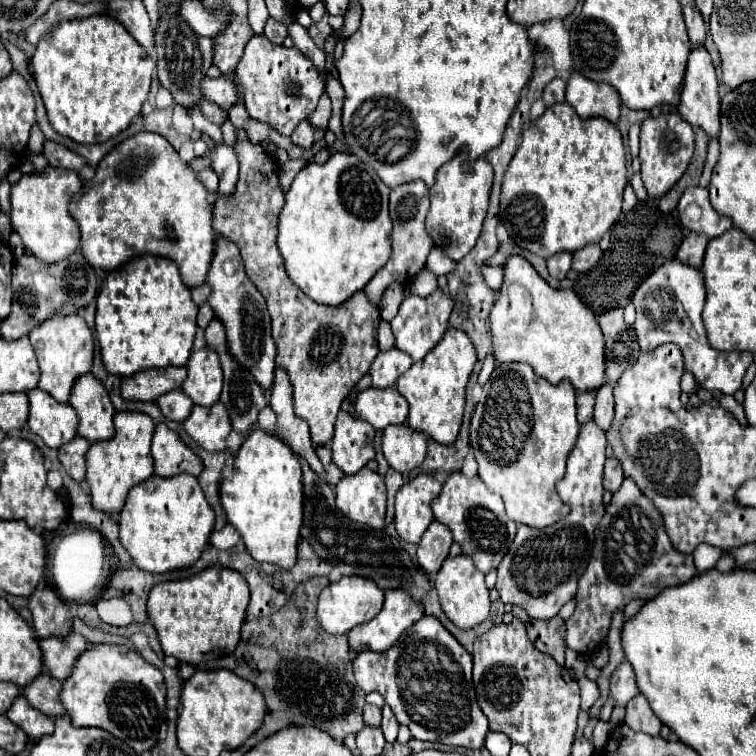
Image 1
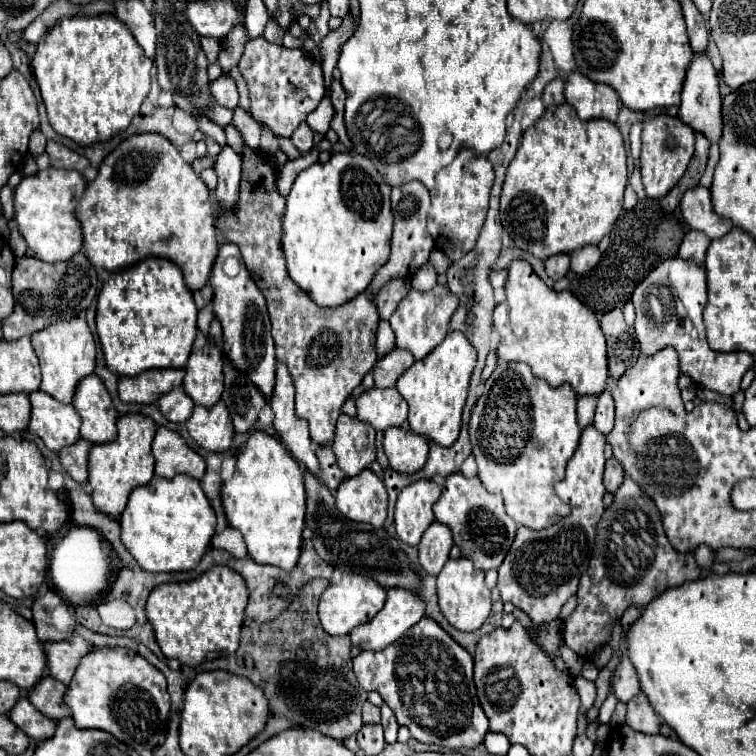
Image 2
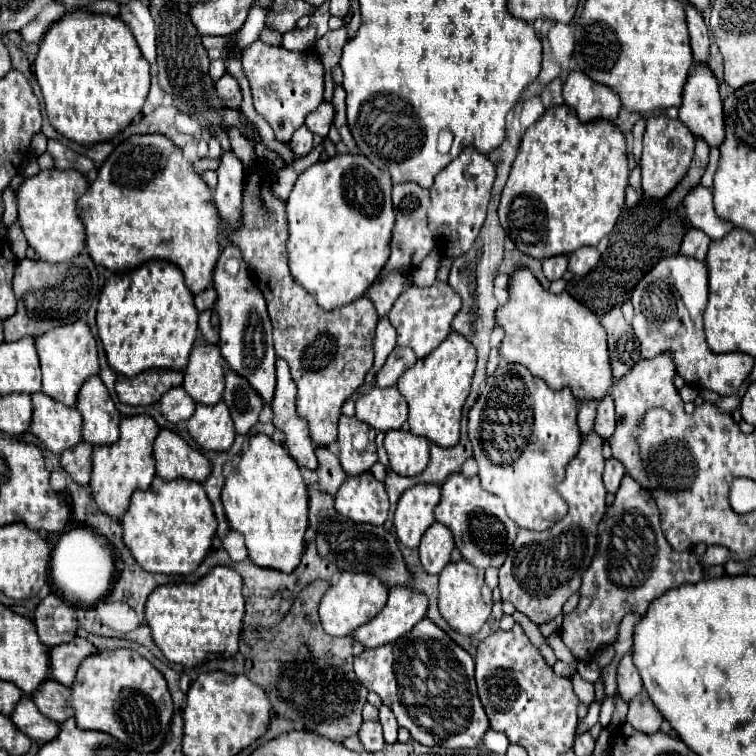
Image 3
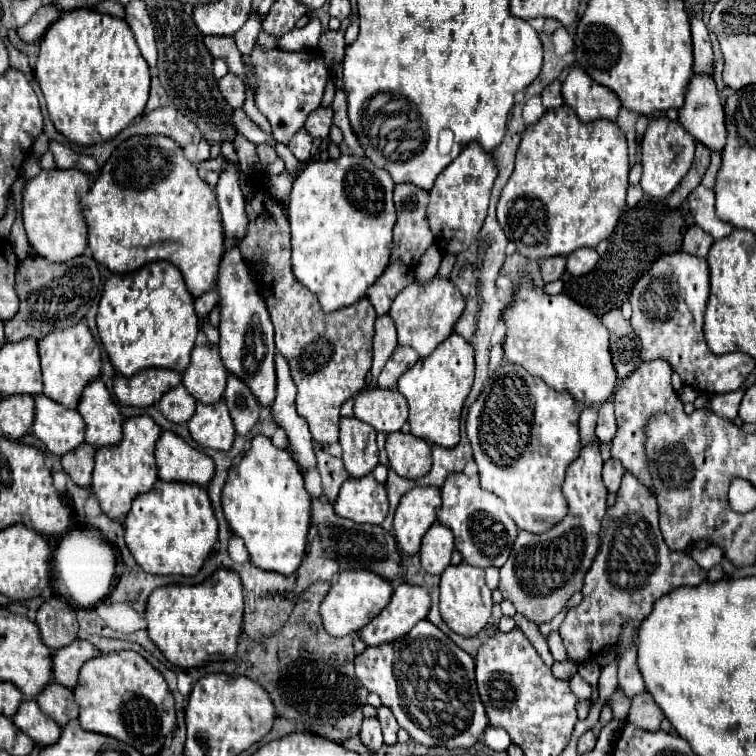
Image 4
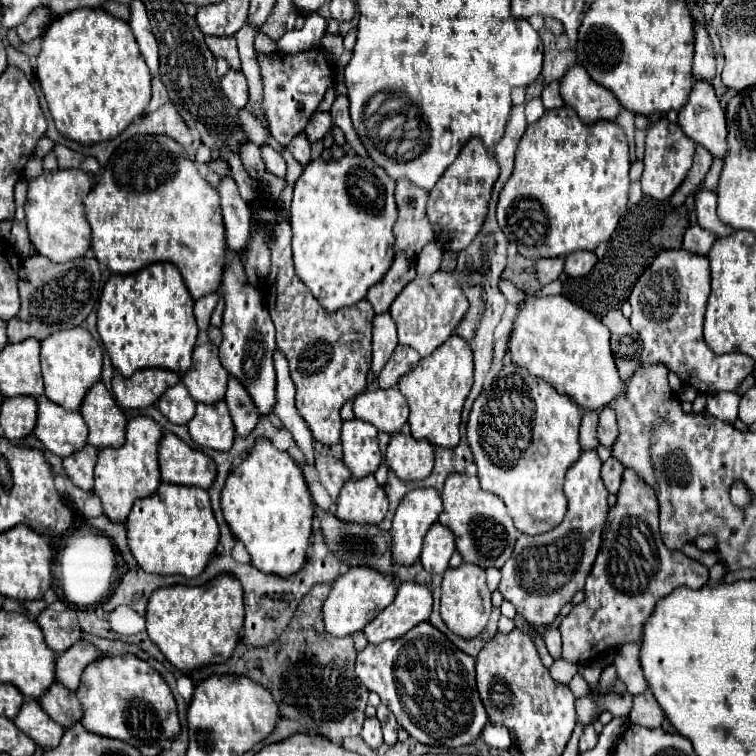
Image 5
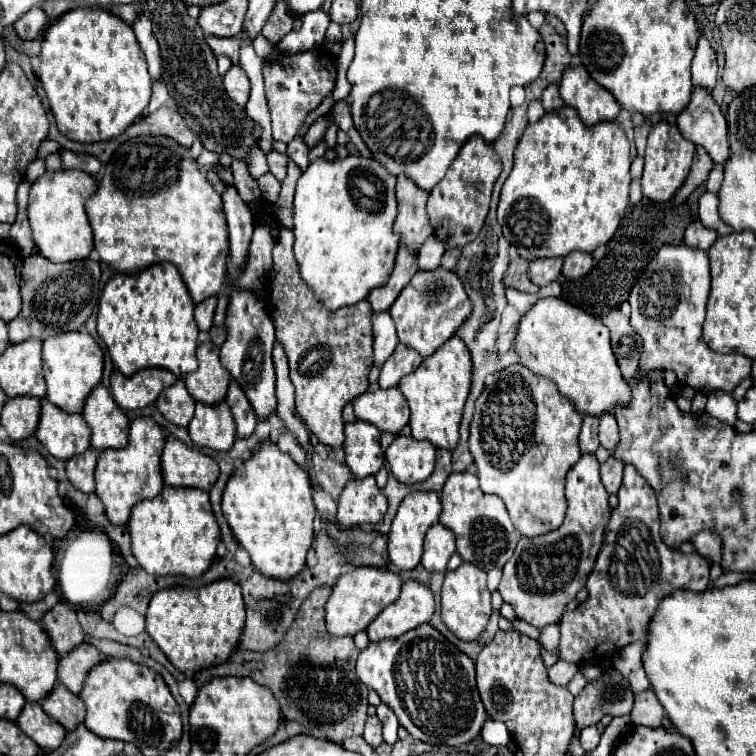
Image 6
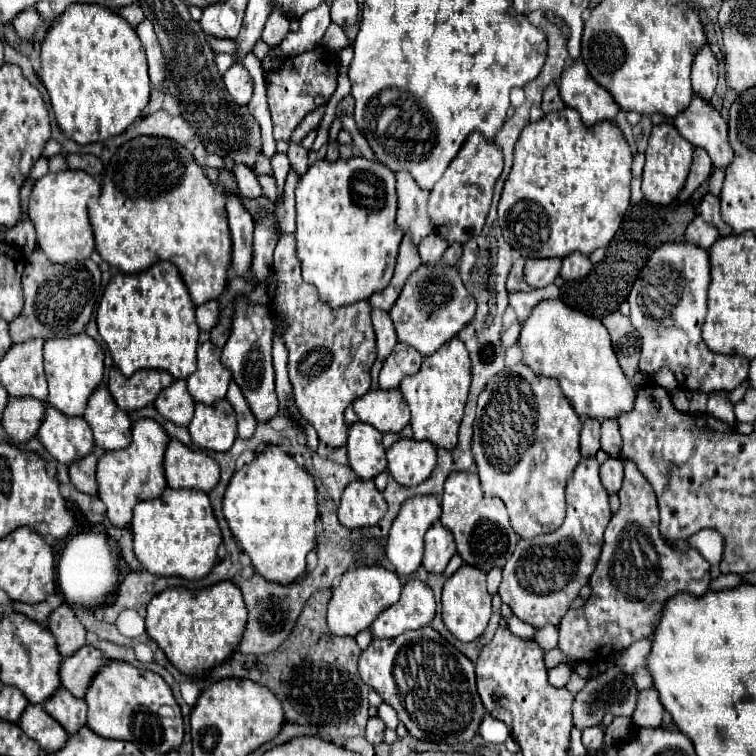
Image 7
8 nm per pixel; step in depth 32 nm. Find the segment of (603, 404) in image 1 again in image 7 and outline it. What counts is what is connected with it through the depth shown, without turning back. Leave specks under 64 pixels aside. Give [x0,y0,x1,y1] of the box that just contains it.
[602,420,622,458]

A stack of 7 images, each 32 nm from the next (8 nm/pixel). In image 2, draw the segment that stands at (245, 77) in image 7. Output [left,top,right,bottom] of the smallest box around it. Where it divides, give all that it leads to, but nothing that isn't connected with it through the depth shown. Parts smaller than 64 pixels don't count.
[212,74,240,110]

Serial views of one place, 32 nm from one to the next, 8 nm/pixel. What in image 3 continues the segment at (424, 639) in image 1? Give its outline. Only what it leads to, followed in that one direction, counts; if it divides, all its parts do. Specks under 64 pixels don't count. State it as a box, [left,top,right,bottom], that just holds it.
[354,620,490,750]

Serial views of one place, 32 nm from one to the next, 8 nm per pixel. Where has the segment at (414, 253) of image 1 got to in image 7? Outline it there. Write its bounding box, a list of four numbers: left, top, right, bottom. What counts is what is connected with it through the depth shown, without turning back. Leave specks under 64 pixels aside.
[396,172,434,244]

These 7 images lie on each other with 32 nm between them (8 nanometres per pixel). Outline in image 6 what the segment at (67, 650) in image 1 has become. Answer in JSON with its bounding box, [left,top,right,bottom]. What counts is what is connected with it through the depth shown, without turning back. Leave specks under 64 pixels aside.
[58,644,102,694]

